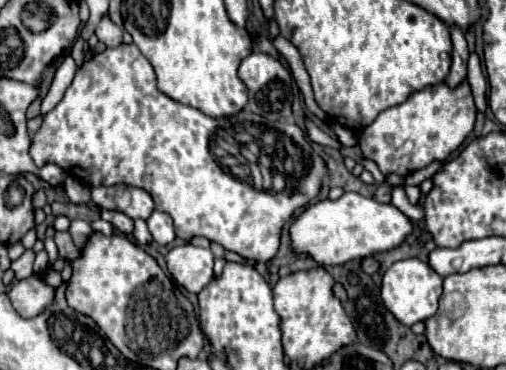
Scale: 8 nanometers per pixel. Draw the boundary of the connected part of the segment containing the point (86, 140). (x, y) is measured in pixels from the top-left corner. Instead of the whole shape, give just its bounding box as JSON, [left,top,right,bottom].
[30,43,326,263]

